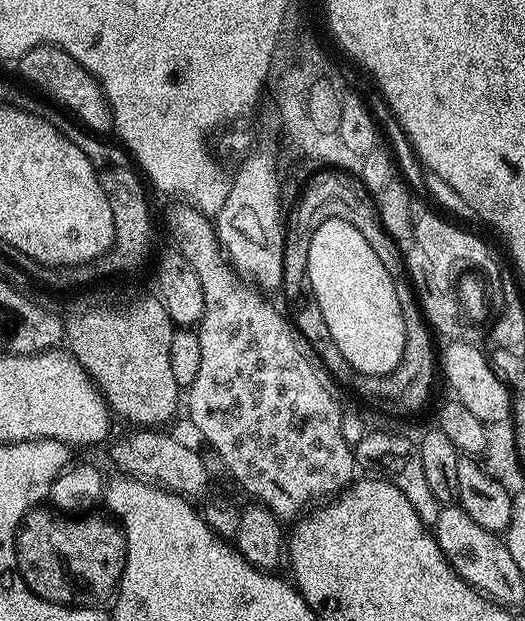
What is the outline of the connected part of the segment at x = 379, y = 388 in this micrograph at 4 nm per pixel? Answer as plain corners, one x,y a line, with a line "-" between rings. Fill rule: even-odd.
349,205
349,217
353,217
353,213
357,213
354,227
364,232
367,243
371,243
371,251
375,251
375,255
381,257
383,265
389,265
387,275
393,273
391,279
395,283
395,295
401,304
403,323
405,324
405,357
397,364
395,371
382,377
372,377
366,373
357,373
355,367
351,367
351,363
347,363
347,359
343,359
339,347
335,347
335,339
331,339
331,335
327,331
321,313
305,313
305,317
301,317
301,326
297,328
297,332
301,340
306,345
311,346
317,355
318,362
330,378
338,377
344,384
343,386
349,389
357,385
357,388
352,392
358,398
385,397
385,401
393,401
393,405
397,405
397,409
404,409
407,415
414,415
424,407
425,400
428,399
429,392
433,389
433,373
435,377
439,369
435,349
433,353
433,341
429,338
431,335
430,324
426,321
419,302
409,301
409,294
415,290
407,276
402,246
396,245
391,239
391,235
385,233
385,228
381,225
380,219
377,218
377,213
369,213
369,209
361,209
361,205
357,205
357,209
353,209
353,205

